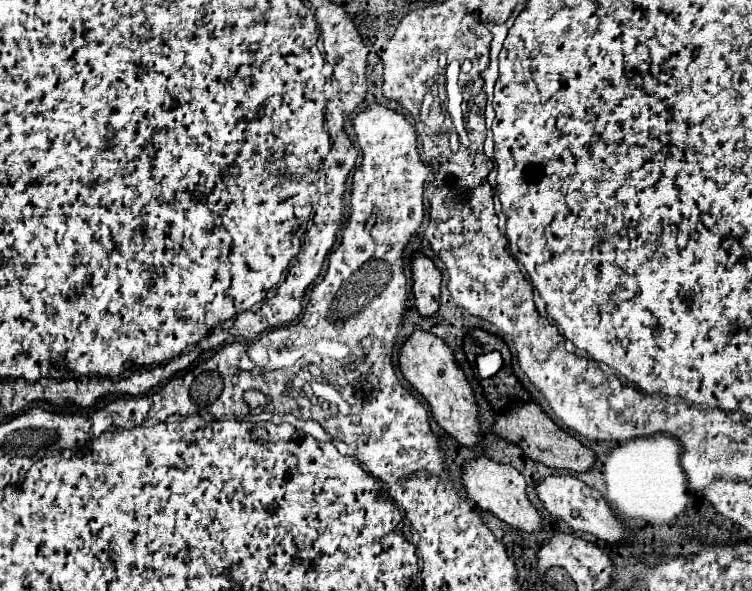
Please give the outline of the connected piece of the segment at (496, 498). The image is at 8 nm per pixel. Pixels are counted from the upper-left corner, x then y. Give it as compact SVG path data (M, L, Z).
M478 456L476 460L464 464L462 480L464 480L466 494L480 508L492 512L494 516L498 516L506 524L510 524L510 526L514 526L518 530L524 530L524 532L542 532L544 530L544 518L540 516L536 506L528 500L528 496L526 496L526 480L516 468L492 462L486 456Z

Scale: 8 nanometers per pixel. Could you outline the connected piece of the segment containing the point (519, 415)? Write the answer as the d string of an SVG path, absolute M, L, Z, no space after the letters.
M534 402L514 404L508 410L496 414L494 432L500 438L518 444L528 458L532 458L532 460L536 460L536 462L540 462L548 468L566 468L566 470L572 470L572 472L586 472L596 462L594 450L580 444L574 436L570 436L566 430L562 430L558 424L554 424L548 418L548 414Z

